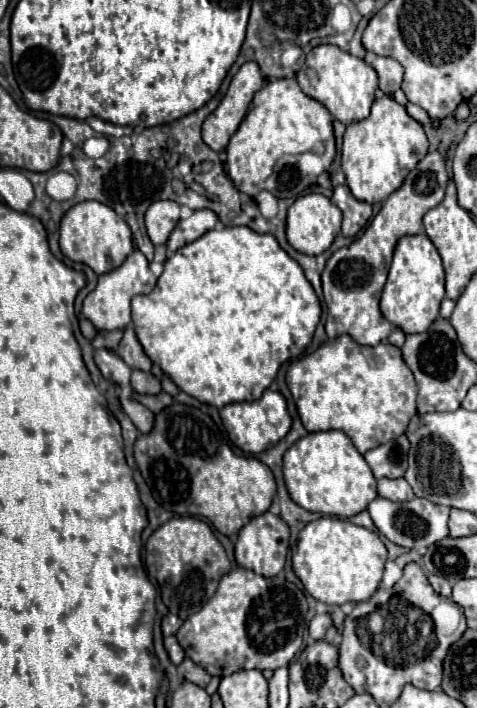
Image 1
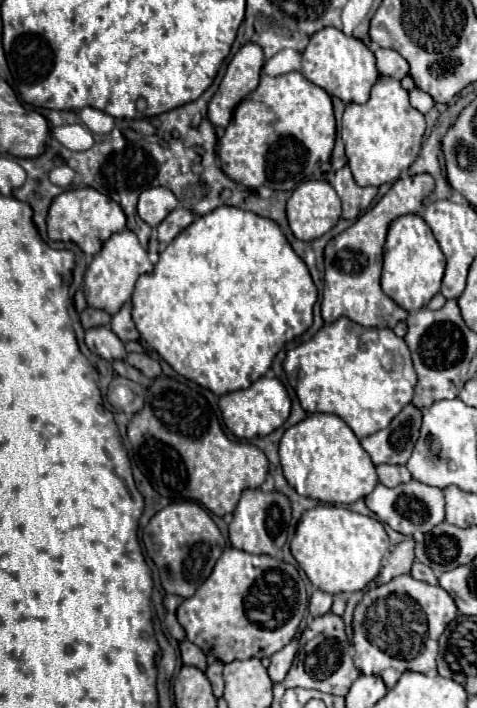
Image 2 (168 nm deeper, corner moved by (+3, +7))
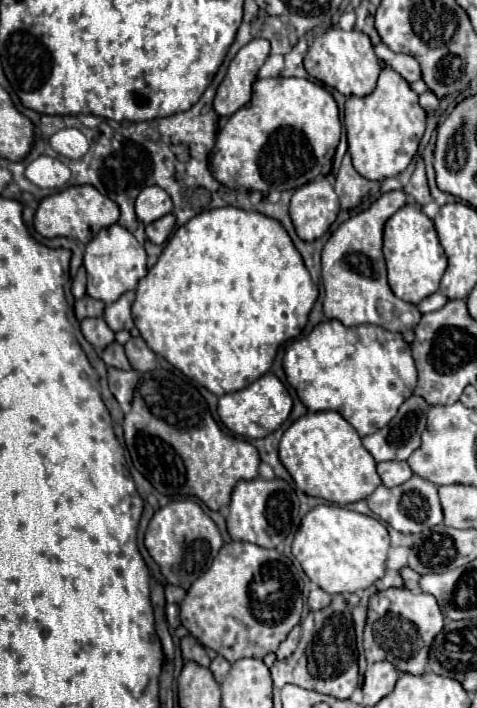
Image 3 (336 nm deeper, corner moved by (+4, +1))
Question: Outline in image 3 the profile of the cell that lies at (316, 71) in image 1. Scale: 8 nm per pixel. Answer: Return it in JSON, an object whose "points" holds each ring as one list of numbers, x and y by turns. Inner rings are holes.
{"points":[[340,27,326,29,320,33,312,45,308,47,308,53,304,57,304,67,306,71,318,79,320,83,338,89,342,95,368,95,374,91,378,75,382,71,380,61,374,53,374,47,370,43,370,37,362,31,344,31]]}

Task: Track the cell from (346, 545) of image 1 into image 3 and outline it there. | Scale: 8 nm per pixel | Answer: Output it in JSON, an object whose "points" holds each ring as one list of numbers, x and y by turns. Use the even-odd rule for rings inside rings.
{"points":[[326,503,316,505,302,517,292,541,292,555,302,565,304,573,330,595,356,593,384,577,388,549,390,537,378,519]]}

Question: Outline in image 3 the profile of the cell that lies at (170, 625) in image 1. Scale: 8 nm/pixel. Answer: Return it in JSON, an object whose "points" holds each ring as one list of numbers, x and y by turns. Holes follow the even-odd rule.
{"points":[[166,585,166,601,168,603,180,603,184,599,186,591,178,585]]}

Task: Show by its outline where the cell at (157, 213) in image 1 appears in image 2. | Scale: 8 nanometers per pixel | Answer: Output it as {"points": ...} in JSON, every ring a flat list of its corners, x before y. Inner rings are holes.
{"points":[[153,187,141,193,137,213,149,227,155,229,177,205,177,197,169,189]]}

